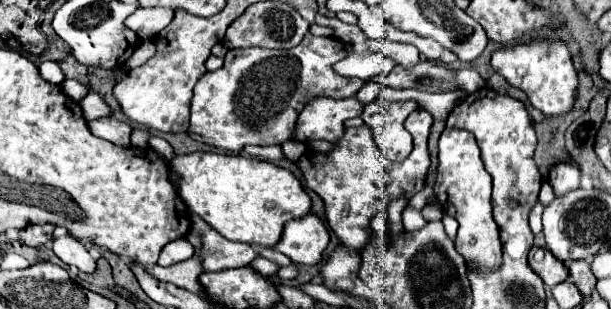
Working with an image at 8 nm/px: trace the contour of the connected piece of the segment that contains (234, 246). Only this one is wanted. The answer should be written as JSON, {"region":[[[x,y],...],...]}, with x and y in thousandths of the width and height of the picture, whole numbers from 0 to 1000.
{"region":[[[311,683],[311,709],[314,709],[311,748],[321,748],[331,780],[331,793],[327,793],[331,845],[327,851],[331,851],[334,877],[363,877],[363,871],[376,871],[376,864],[396,864],[419,838],[416,799],[409,799],[403,786],[383,786],[383,780],[357,761],[357,748],[350,748],[350,735],[344,735],[318,683]]]}

